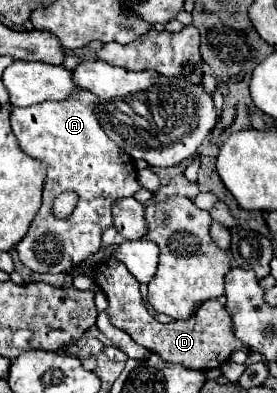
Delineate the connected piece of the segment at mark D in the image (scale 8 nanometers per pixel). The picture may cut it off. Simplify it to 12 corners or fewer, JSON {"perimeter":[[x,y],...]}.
{"perimeter":[[109,257],[91,269],[113,325],[187,369],[247,351],[225,297],[163,325],[139,281]]}

